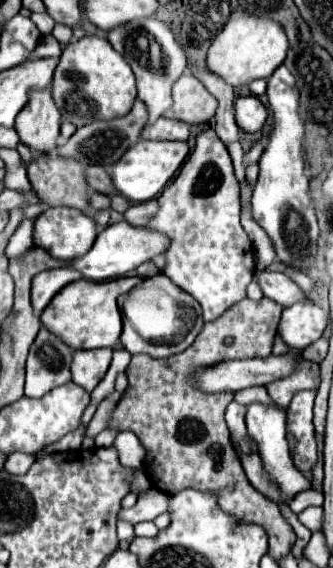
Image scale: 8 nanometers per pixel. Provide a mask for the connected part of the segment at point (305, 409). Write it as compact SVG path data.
M317 389L299 391L287 407L287 433L295 439L293 463L301 473L311 473L317 463L317 441L313 431L313 401Z

